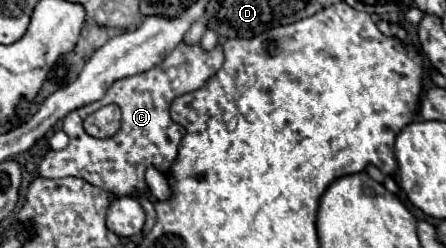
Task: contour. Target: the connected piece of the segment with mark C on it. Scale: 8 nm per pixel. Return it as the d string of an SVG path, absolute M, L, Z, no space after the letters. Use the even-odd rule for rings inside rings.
M179 44L171 54L165 56L161 64L153 66L151 70L113 82L101 100L81 106L65 116L63 132L69 136L69 144L59 152L53 150L47 152L47 156L39 164L39 176L43 178L77 176L117 196L147 192L145 184L147 166L155 166L159 172L165 174L173 164L173 160L177 158L177 146L185 134L185 128L173 122L169 116L171 102L181 94L205 86L205 82L221 66L223 66L221 46L215 46L211 52L205 52L199 44L197 46ZM107 104L117 104L121 108L121 128L115 136L93 138L83 130L83 120L87 114Z

